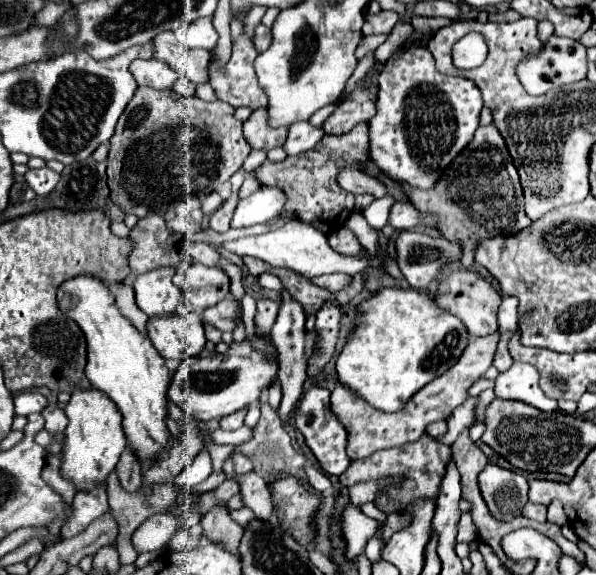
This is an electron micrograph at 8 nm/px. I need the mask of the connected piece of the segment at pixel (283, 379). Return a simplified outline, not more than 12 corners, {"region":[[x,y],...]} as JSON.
{"region":[[280,291],[270,337],[280,357],[282,421],[298,405],[306,381],[304,313]]}

